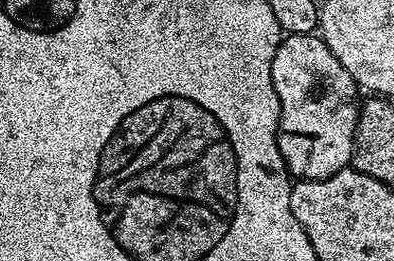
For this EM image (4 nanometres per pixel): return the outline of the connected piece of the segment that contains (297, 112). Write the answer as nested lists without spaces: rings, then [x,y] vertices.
[[[317,33],[286,34],[276,48],[276,56],[272,56],[272,84],[276,88],[276,96],[280,100],[282,115],[278,121],[278,147],[280,148],[280,156],[284,156],[287,171],[298,180],[320,180],[347,169],[350,166],[350,157],[354,147],[354,133],[356,132],[356,120],[358,119],[358,107],[360,105],[360,98],[357,98],[357,94],[360,94],[360,88],[354,83],[352,76],[348,76],[344,64],[340,64],[340,60],[336,60],[336,56],[332,56],[328,44],[324,44]]]

